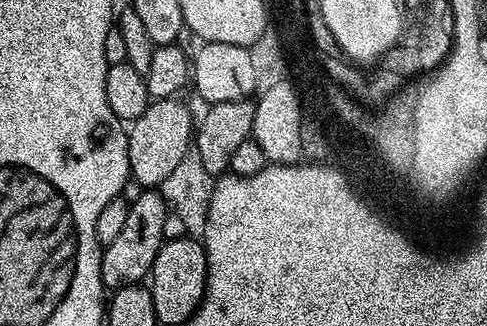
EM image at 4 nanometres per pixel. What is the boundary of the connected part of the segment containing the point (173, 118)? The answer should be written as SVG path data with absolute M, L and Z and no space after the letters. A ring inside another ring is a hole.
M177 97L150 102L140 117L132 120L127 134L129 171L142 188L153 189L173 173L189 155L195 133L195 119L189 107Z

